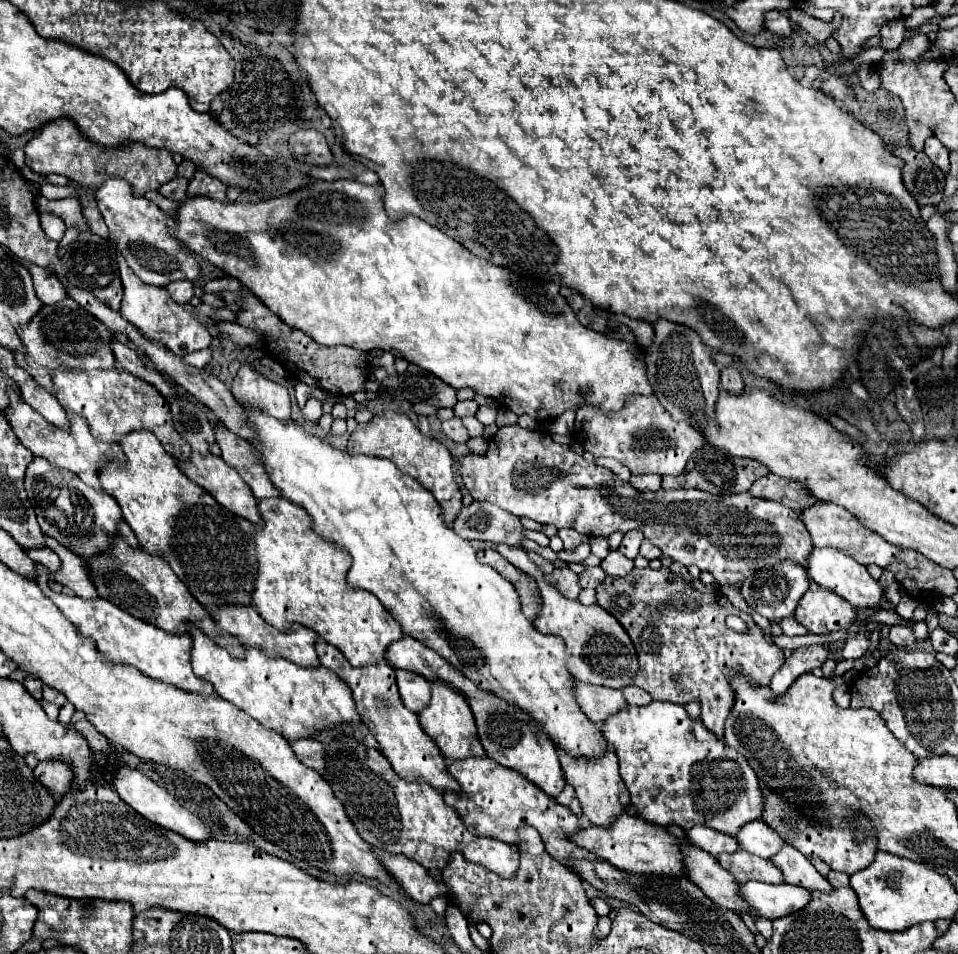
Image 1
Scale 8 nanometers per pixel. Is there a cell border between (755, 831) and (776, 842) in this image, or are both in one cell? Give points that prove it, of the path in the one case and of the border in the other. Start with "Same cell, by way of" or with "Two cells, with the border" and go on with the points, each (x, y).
Same cell, by way of (766, 836)

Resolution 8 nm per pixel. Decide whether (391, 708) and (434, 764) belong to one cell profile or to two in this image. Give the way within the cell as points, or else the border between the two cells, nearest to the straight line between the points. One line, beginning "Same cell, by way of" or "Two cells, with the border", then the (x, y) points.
Same cell, by way of (421, 765)

